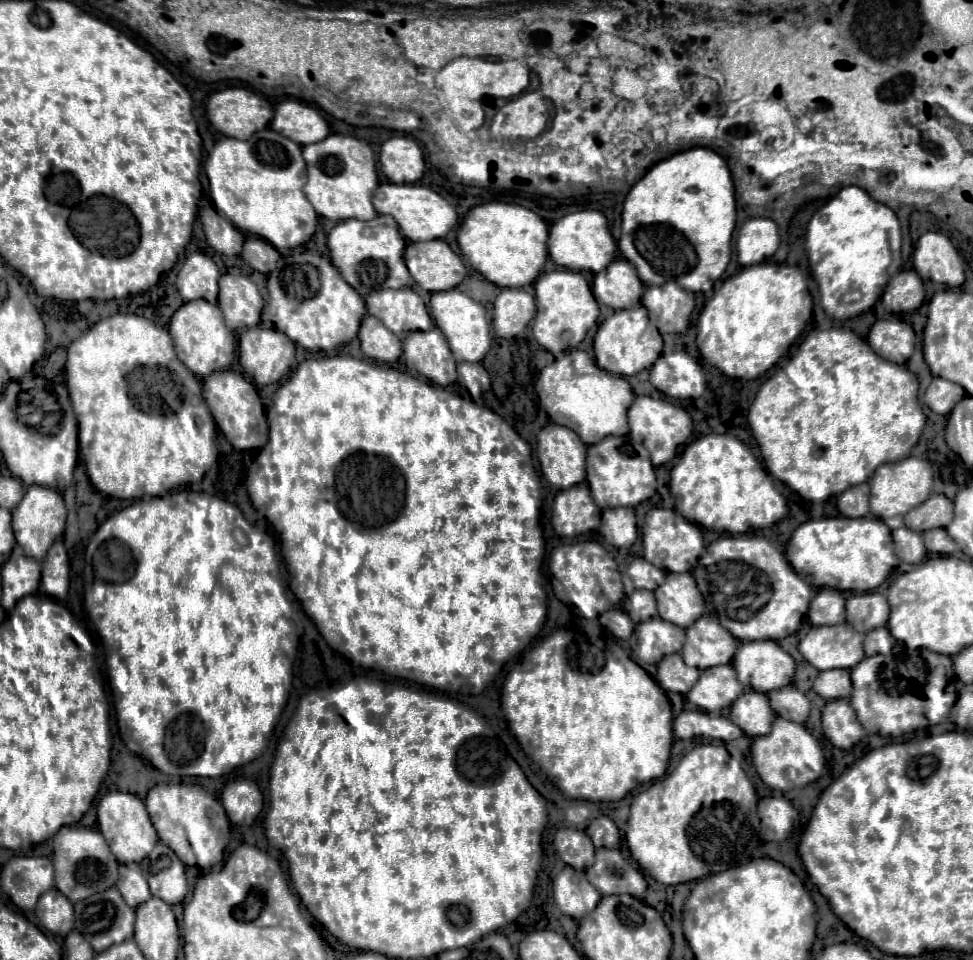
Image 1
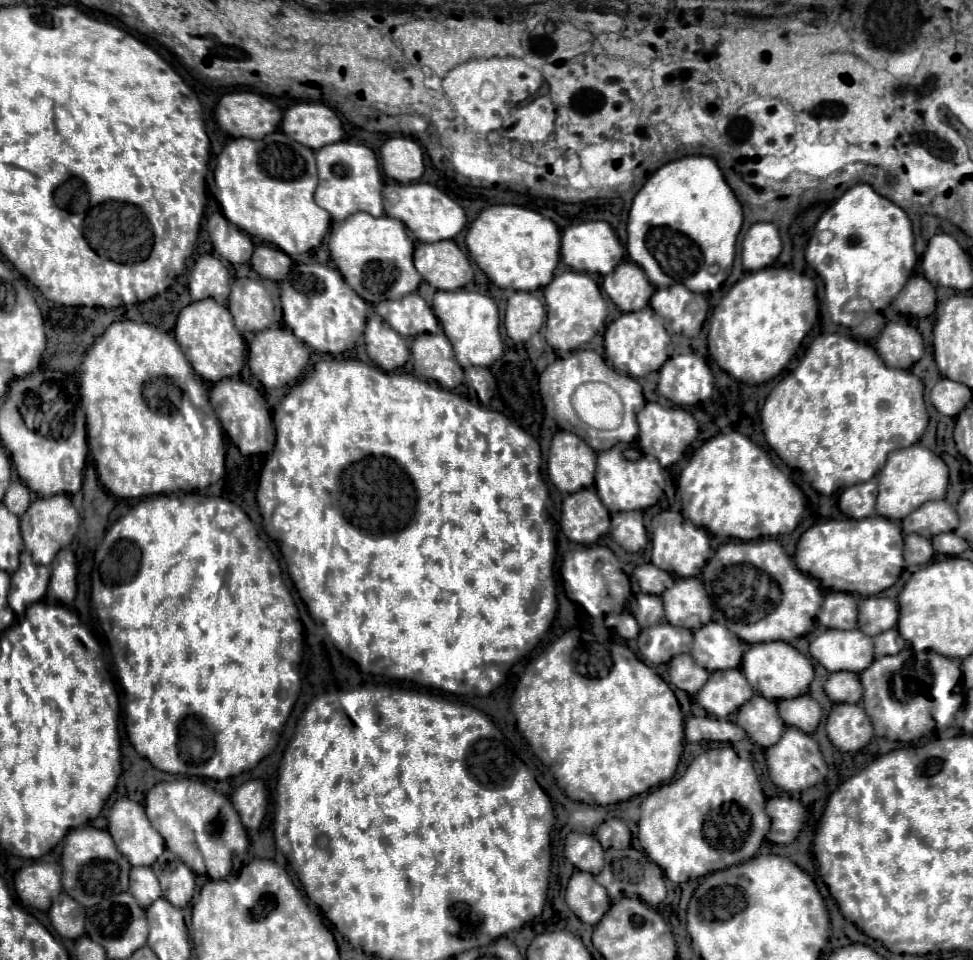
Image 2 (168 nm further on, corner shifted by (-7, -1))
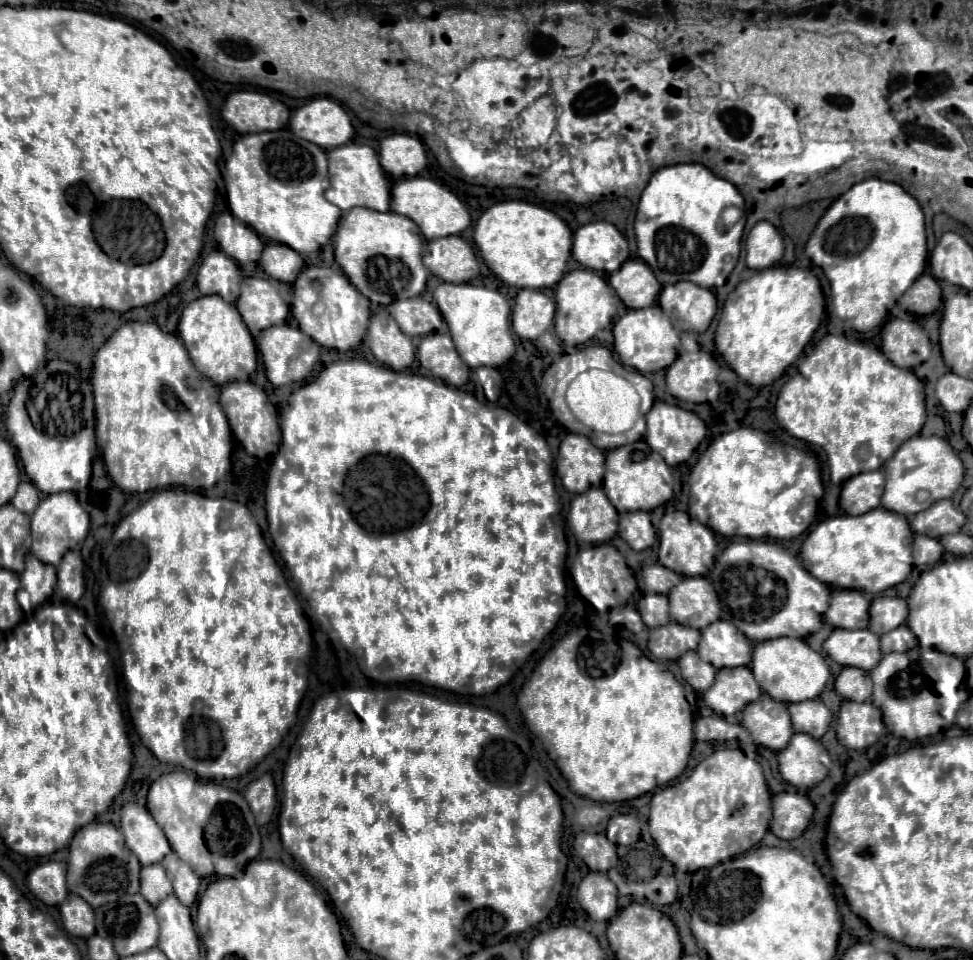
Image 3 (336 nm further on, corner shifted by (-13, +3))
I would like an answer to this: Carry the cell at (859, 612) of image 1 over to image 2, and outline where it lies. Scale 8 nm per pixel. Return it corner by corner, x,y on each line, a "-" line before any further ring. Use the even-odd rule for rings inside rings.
869,596
859,602
859,630
867,632
867,636
891,630
897,624
897,618
899,606
893,598

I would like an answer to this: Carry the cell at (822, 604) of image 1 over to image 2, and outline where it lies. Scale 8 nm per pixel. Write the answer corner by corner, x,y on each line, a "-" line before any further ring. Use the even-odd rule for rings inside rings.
829,592
817,616
825,628
855,628
857,600
847,592

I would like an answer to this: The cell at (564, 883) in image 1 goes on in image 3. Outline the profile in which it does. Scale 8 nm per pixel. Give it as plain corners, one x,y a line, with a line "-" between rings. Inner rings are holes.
589,872
577,888
577,898
583,910
597,922
611,920
617,906
617,886
603,872

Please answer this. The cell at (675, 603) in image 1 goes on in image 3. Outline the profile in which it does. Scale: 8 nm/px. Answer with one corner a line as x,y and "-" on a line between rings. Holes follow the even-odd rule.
703,576
683,578
667,598
671,606
669,616
679,624
703,630
711,622
719,620
721,604
717,592
713,592
713,586

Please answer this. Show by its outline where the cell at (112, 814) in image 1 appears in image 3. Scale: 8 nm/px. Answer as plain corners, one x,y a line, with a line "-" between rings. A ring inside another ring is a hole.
135,802
125,804
121,810
121,832
127,848
143,866
157,864
171,852
171,846
153,816
147,812
147,808

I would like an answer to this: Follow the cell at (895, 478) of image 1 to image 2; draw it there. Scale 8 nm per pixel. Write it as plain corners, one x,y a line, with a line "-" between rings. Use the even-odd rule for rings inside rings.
913,444
903,450
895,450
889,454
883,470
875,476
879,494
877,494
877,514
889,520
901,520
909,516
915,508
929,500
941,500
947,492
947,478
949,470
945,462
933,454
931,450
923,448
921,444

